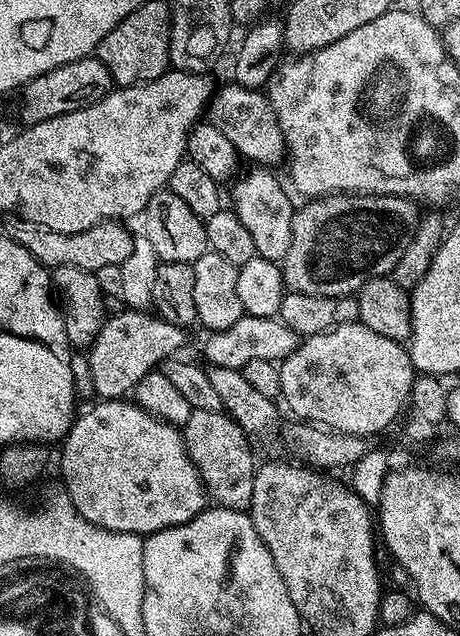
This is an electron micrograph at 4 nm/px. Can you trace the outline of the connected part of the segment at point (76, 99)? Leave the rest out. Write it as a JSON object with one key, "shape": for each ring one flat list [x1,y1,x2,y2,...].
{"shape":[[91,54,76,62,68,62,64,66,56,66,56,70,45,72,21,89,22,105,18,108,18,116,23,125,39,124,48,118,56,118,61,112,80,110,84,106,94,104,104,98,115,87,108,66,100,62,97,55]]}

